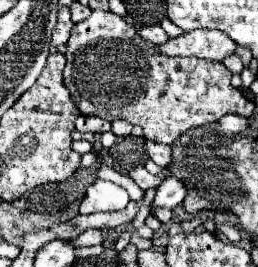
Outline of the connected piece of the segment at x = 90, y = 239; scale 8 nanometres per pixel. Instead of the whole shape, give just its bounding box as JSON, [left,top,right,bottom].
[70,230,102,248]

